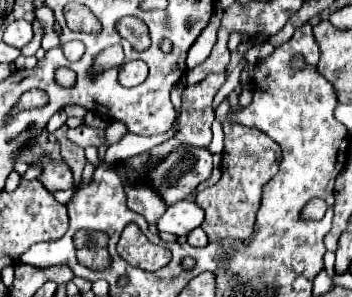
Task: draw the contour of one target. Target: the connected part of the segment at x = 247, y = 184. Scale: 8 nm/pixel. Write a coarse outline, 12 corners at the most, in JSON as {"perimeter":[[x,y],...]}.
{"perimeter":[[223,123],[221,181],[199,191],[211,243],[249,239],[281,147]]}

